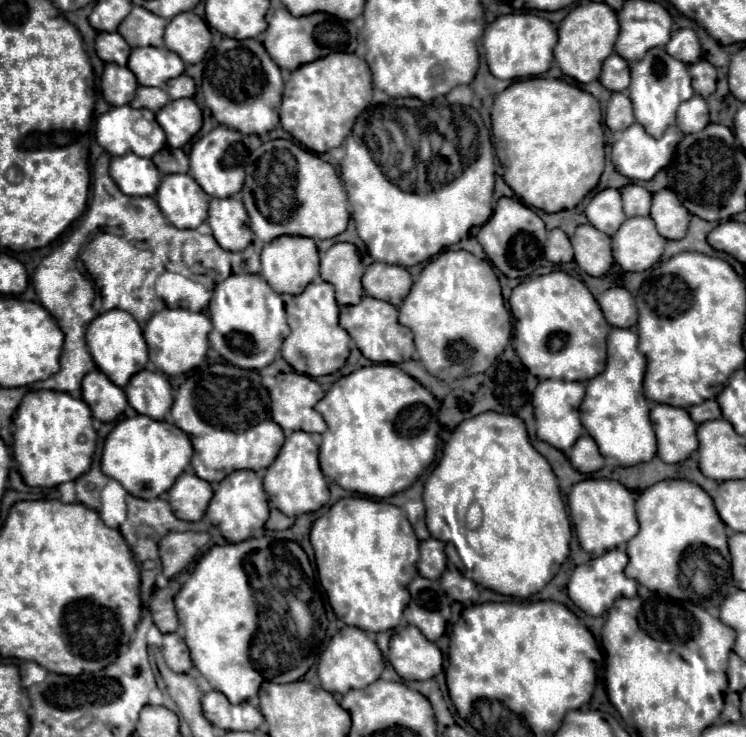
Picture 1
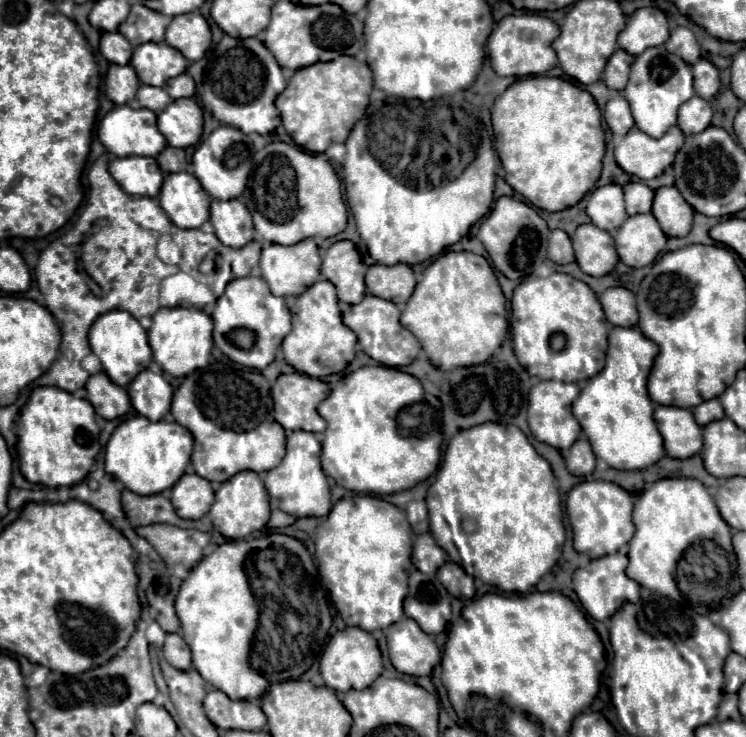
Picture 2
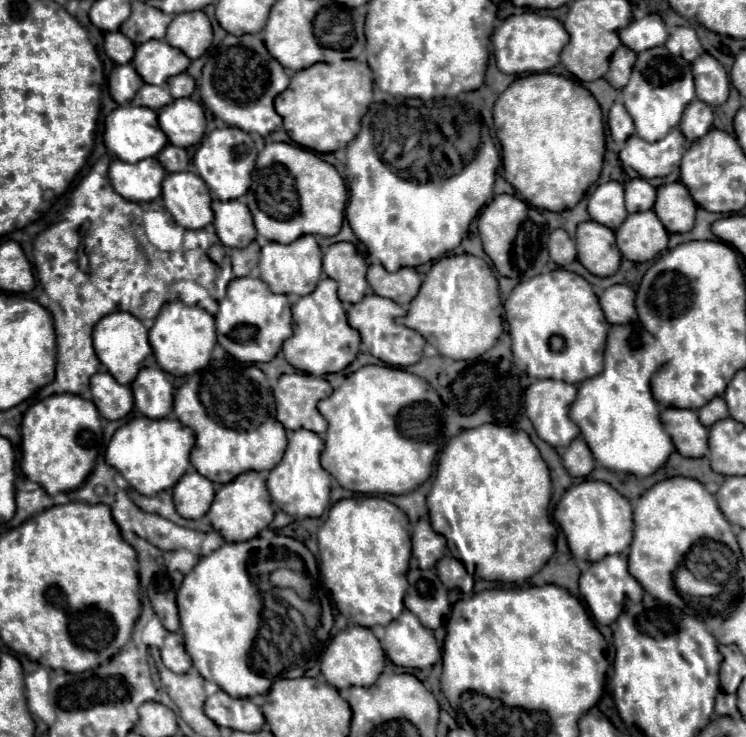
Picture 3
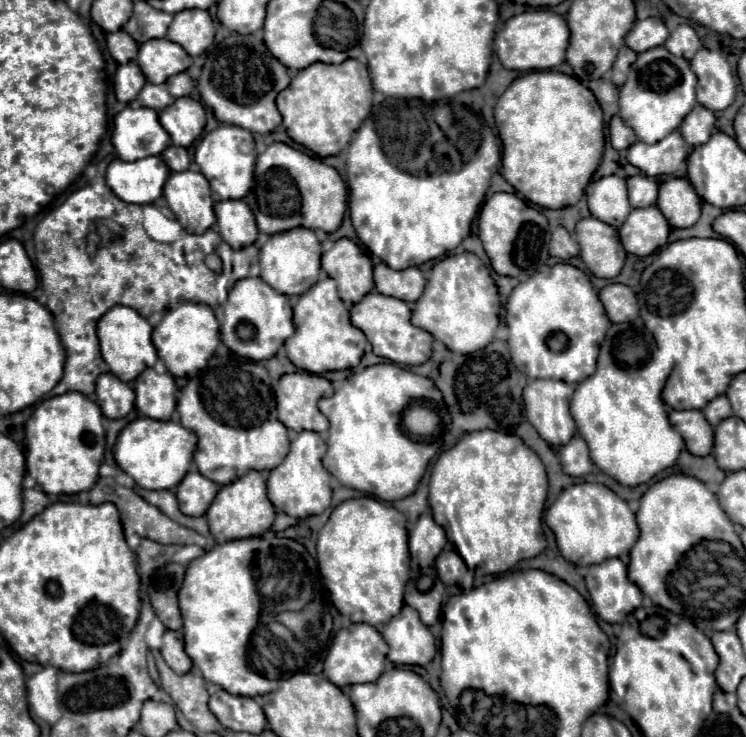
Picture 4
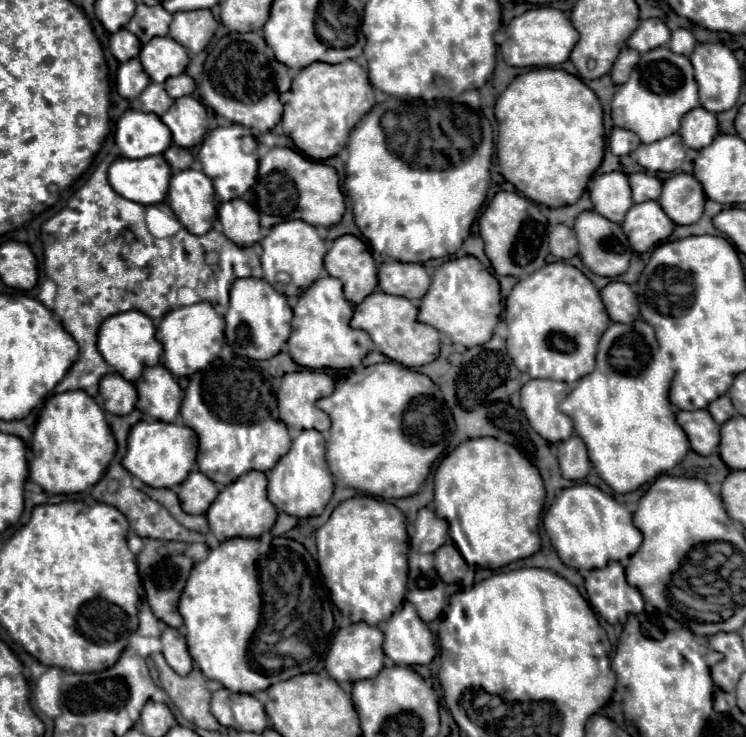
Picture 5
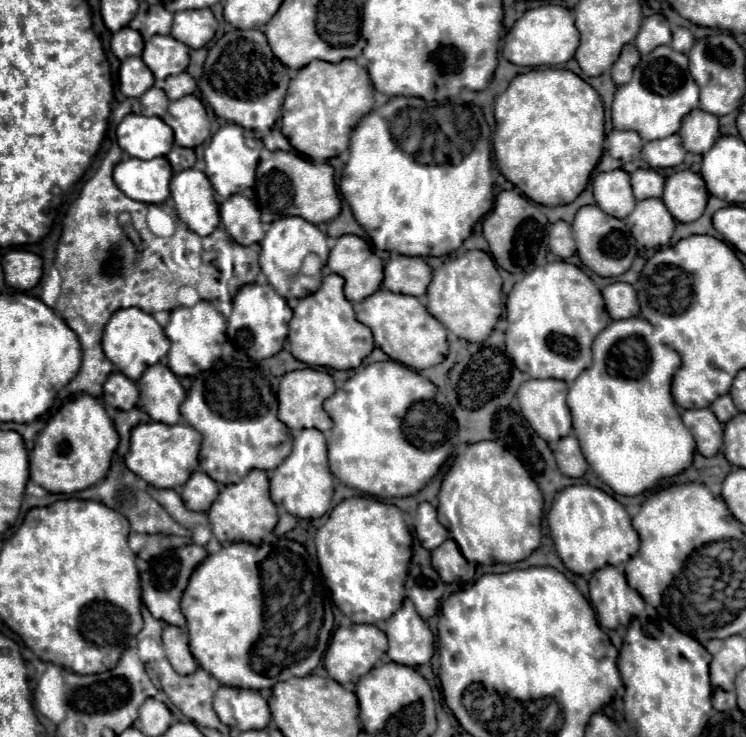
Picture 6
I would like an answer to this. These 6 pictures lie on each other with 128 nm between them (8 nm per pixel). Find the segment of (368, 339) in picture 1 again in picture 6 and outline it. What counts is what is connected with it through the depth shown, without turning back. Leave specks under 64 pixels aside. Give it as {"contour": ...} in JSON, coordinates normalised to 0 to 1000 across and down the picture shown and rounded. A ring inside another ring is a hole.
{"contour":[[[509,391],[483,412],[475,412],[477,434],[483,434],[488,442],[493,442],[501,453],[501,464],[531,491],[550,497],[555,502],[584,497],[595,488],[601,478],[598,464],[598,445],[574,426],[571,415],[555,404],[542,399],[520,396],[517,391]]]}

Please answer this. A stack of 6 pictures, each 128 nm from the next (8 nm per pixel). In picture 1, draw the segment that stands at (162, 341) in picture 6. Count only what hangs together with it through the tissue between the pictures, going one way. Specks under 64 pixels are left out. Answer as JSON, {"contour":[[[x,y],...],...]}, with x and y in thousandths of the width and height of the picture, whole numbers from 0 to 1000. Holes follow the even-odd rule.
{"contour":[[[147,421],[147,423],[129,429],[115,448],[115,464],[118,464],[118,475],[121,475],[129,497],[161,526],[169,524],[172,516],[182,505],[193,502],[193,497],[198,491],[198,475],[196,475],[196,464],[190,456],[190,445],[166,421]]]}

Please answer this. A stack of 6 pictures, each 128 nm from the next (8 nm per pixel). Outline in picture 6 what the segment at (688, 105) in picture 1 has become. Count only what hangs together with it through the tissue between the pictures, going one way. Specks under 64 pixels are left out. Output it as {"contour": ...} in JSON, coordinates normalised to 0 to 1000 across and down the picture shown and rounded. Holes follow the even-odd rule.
{"contour":[[[938,147],[928,149],[922,157],[917,157],[917,168],[909,182],[917,190],[917,201],[922,206],[944,209],[965,185],[962,160]]]}

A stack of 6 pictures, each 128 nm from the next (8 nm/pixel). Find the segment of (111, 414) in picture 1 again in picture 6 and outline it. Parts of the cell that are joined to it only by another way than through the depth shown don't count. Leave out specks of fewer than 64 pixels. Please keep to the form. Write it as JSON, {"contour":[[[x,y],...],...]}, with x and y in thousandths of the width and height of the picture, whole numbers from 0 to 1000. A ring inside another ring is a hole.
{"contour":[[[150,505],[139,521],[139,543],[158,556],[177,556],[185,545],[185,526],[164,505]]]}

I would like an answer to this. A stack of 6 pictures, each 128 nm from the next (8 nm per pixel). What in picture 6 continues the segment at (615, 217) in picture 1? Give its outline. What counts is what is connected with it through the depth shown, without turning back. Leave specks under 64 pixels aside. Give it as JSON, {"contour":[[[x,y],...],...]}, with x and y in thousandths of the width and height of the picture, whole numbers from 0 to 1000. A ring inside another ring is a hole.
{"contour":[[[836,231],[807,233],[796,242],[796,269],[799,277],[826,296],[839,296],[842,288],[853,280],[853,269],[847,266],[845,236]]]}

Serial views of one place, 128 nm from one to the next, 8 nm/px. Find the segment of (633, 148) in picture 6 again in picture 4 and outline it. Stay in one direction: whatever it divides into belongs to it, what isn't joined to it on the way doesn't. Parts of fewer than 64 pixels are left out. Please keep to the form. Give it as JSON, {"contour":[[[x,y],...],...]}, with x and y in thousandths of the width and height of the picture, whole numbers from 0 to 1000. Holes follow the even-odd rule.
{"contour":[[[826,155],[820,163],[818,163],[818,195],[826,201],[826,204],[839,204],[842,198],[847,198],[853,193],[853,185],[847,179],[847,174],[842,174],[836,168],[836,163]]]}

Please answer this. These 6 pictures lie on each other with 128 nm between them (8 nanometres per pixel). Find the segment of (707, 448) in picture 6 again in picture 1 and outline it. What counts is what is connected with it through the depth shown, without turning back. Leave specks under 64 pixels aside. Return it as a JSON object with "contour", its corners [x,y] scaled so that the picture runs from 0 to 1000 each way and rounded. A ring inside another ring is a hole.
{"contour":[[[877,548],[871,556],[871,570],[882,597],[882,619],[890,627],[914,627],[936,608],[933,575],[917,554]]]}

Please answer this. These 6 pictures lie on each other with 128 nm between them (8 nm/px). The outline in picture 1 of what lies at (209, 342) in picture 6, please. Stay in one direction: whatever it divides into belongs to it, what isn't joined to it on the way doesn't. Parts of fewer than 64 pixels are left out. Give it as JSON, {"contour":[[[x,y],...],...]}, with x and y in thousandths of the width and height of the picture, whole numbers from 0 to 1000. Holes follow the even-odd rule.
{"contour":[[[220,418],[209,423],[193,445],[193,461],[198,467],[201,488],[223,510],[239,510],[239,507],[255,505],[265,499],[276,486],[282,448],[284,448],[284,437],[271,423],[255,423],[247,418],[236,418],[236,421]]]}

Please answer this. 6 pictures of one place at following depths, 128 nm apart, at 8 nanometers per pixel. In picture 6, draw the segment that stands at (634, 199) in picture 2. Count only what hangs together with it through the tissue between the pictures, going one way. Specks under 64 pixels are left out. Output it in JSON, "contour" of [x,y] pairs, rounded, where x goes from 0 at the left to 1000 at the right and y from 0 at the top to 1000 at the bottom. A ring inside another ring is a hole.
{"contour":[[[855,228],[845,242],[847,242],[847,255],[850,255],[853,271],[885,269],[885,266],[887,266],[890,239],[885,239],[879,231]]]}

